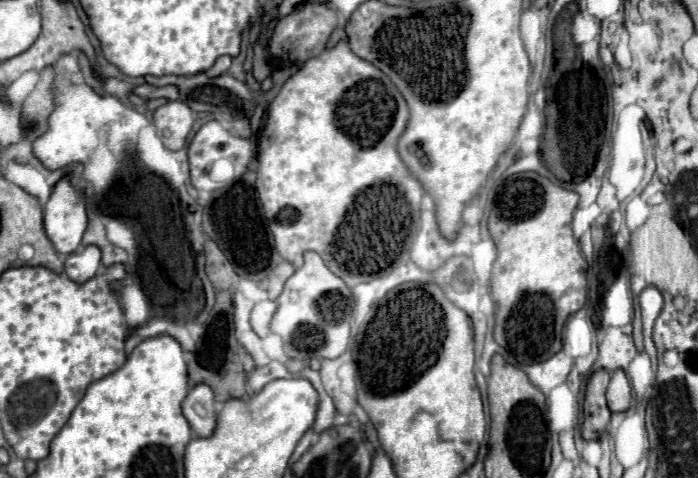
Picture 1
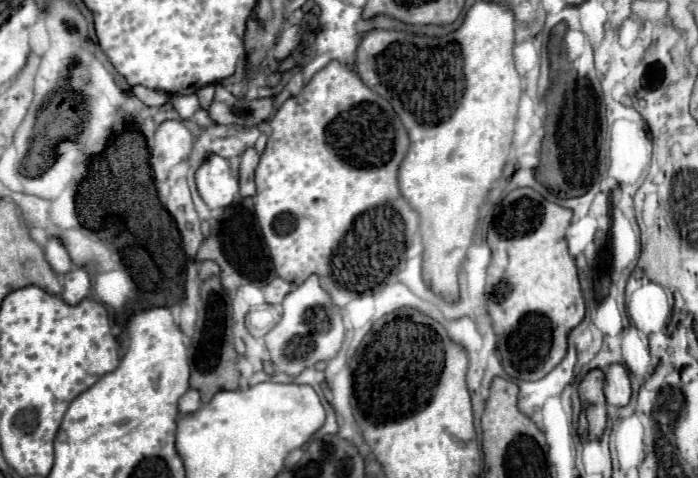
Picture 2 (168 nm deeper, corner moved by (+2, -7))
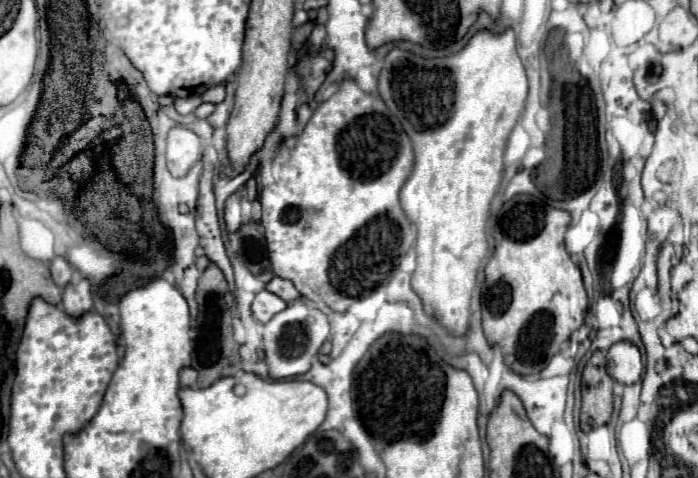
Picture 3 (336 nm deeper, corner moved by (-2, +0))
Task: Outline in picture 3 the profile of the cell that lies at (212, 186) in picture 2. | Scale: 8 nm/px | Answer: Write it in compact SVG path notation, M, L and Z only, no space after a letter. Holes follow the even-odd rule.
M232 195L226 201L226 211L224 211L224 219L226 219L226 227L228 233L236 233L242 225L242 215L240 215L240 199L238 195Z

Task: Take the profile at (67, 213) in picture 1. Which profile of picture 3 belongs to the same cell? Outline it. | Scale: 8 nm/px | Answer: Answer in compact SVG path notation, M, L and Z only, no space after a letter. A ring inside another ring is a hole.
M56 257L50 263L50 271L52 271L52 279L58 287L66 287L72 281L72 267L68 265L68 261L64 257Z

